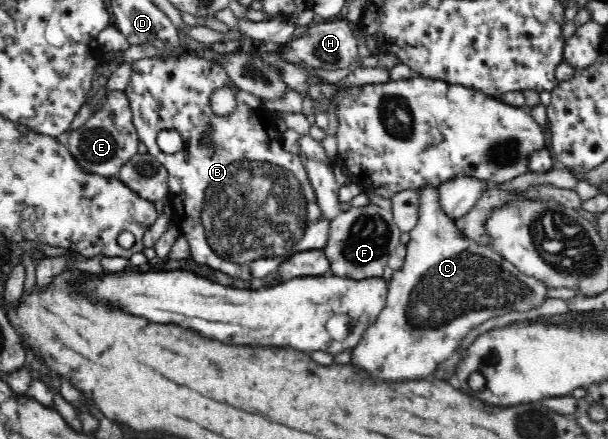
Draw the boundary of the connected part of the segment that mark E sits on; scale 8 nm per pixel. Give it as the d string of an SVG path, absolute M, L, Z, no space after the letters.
M124 91L108 94L106 102L79 129L65 134L64 143L77 165L89 174L119 178L121 168L138 154L140 138L132 121L132 108Z

